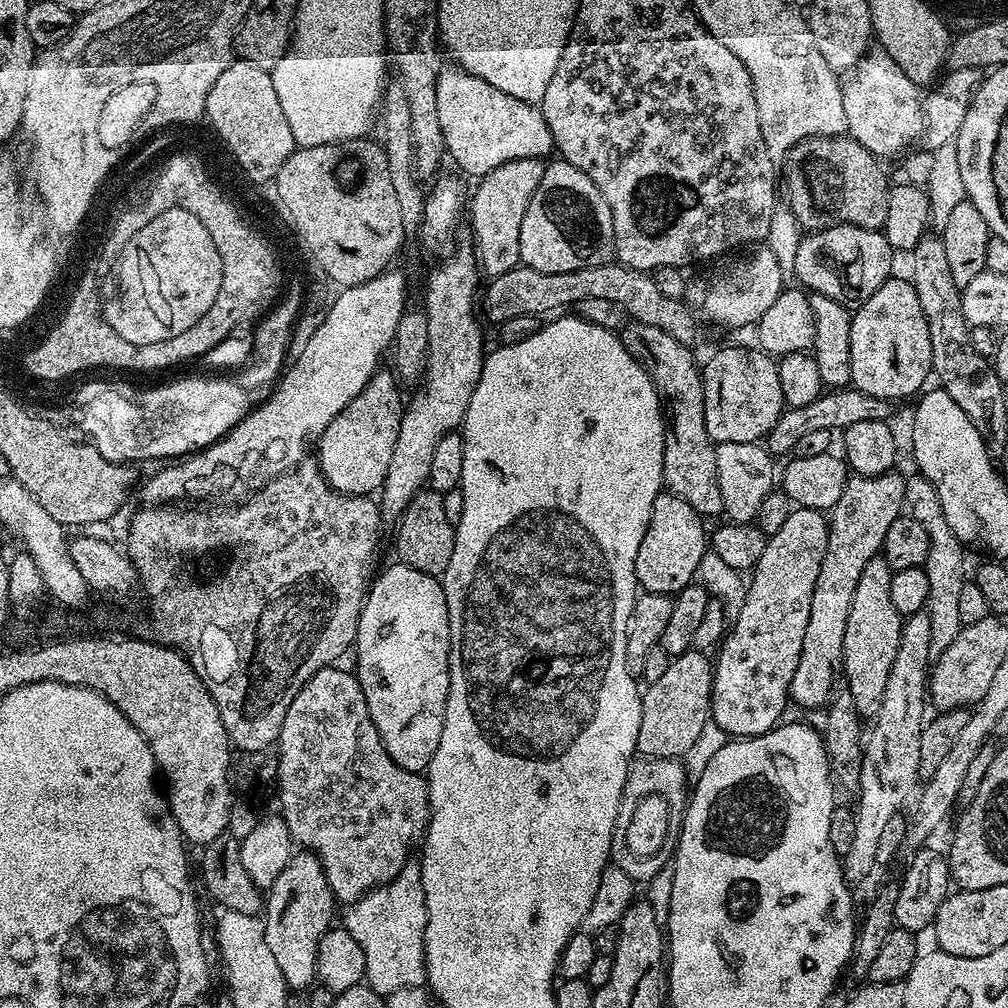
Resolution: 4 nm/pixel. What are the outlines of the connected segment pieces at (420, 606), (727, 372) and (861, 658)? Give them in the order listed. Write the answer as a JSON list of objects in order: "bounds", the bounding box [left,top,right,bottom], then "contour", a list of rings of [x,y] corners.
[{"bounds":[354,562,450,773],"contour":[[[399,562],[393,565],[393,568],[386,569],[380,577],[377,575],[371,581],[368,594],[364,597],[364,609],[358,618],[354,645],[354,675],[362,686],[362,694],[366,694],[370,718],[390,758],[394,758],[394,762],[408,772],[423,773],[430,758],[434,758],[434,750],[438,750],[438,738],[442,738],[446,698],[450,690],[450,618],[444,585],[437,577],[422,574],[422,570],[414,570]]]},{"bounds":[703,347,786,443],"contour":[[[759,347],[720,348],[708,361],[703,361],[704,413],[706,414],[706,434],[712,443],[757,443],[767,437],[768,432],[778,422],[786,410],[782,398],[782,382],[778,382],[778,363]]]},{"bounds":[842,555,905,717],"contour":[[[878,555],[862,570],[858,586],[854,586],[854,598],[850,602],[850,614],[846,618],[846,634],[842,638],[842,680],[853,696],[853,705],[861,717],[875,717],[880,699],[886,688],[890,668],[898,653],[900,632],[905,621],[890,602],[890,578],[892,569]]]}]

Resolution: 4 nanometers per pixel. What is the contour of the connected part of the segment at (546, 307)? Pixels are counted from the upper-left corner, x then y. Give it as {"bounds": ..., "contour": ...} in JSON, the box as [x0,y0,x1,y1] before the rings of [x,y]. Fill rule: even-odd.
{"bounds":[482,262,705,349],"contour":[[[619,262],[582,266],[582,270],[570,270],[566,274],[542,274],[542,270],[523,266],[506,270],[506,274],[498,274],[487,281],[482,292],[482,316],[493,326],[499,326],[510,318],[523,316],[544,318],[567,309],[564,308],[567,304],[578,306],[582,301],[590,298],[603,298],[615,302],[616,305],[622,306],[625,317],[631,318],[638,324],[658,326],[658,330],[666,330],[670,338],[678,338],[678,342],[682,342],[687,348],[695,349],[696,344],[704,340],[703,326],[705,325],[701,323],[693,309],[692,313],[687,308],[684,300],[666,298],[666,294],[658,290],[655,275],[627,268]]]}

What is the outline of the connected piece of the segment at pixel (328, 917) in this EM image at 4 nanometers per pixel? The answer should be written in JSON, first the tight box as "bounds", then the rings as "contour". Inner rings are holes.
{"bounds":[262,850,338,990],"contour":[[[300,850],[292,855],[286,862],[286,870],[282,870],[282,874],[278,874],[278,878],[274,878],[274,882],[266,890],[262,909],[266,946],[273,952],[278,970],[282,970],[282,978],[289,989],[308,990],[313,987],[316,980],[318,942],[322,934],[333,927],[332,911],[335,908],[338,908],[338,901],[332,895],[330,882],[326,882],[320,860],[307,850]]]}

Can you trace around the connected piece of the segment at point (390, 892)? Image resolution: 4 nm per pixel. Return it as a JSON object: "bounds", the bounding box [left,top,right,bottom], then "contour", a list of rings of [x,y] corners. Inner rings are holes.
{"bounds":[342,858,428,998],"contour":[[[409,858],[390,883],[367,892],[343,911],[342,927],[362,946],[366,958],[364,980],[369,988],[386,998],[394,990],[425,987],[428,975],[424,965],[424,939],[428,919],[419,859]]]}

